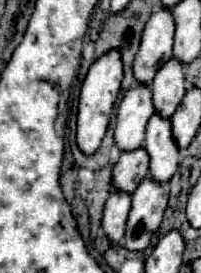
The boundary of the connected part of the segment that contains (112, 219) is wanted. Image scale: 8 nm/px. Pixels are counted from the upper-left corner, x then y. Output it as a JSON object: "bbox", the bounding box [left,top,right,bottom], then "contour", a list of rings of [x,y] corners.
{"bbox":[102,190,132,244],"contour":[[[112,190],[106,200],[102,226],[108,234],[108,238],[112,240],[112,244],[120,244],[120,240],[124,238],[126,218],[130,212],[130,200],[132,200],[132,196],[122,190]]]}

